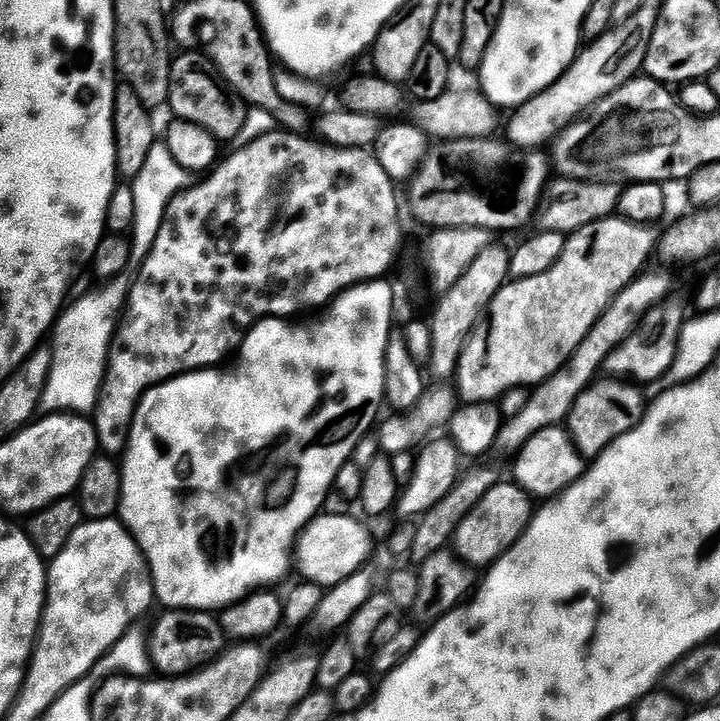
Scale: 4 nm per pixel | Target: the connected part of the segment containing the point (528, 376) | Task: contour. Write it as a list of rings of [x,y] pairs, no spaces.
[[[619,218],[599,220],[565,239],[562,258],[558,258],[546,274],[505,284],[504,289],[491,300],[484,319],[476,324],[464,344],[454,377],[457,397],[472,406],[493,403],[513,390],[524,390],[550,379],[576,353],[578,346],[582,346],[582,338],[590,334],[594,322],[602,318],[612,299],[649,267],[648,259],[658,248],[656,230],[650,224],[635,224]]]

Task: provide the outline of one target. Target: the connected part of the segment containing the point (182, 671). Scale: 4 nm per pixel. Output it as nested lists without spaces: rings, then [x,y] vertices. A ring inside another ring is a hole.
[[[168,610],[153,626],[148,636],[148,658],[151,667],[164,678],[186,676],[216,659],[226,647],[226,637],[219,619],[208,610]]]

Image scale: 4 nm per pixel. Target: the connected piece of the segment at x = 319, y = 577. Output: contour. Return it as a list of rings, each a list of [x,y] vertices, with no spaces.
[[[320,514],[300,533],[294,545],[294,568],[304,575],[302,577],[307,583],[318,584],[327,590],[369,563],[368,555],[372,552],[372,544],[368,541],[367,530],[354,516],[349,514],[334,518]]]

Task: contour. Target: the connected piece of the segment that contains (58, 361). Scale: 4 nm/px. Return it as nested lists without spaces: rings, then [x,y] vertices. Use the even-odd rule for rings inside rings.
[[[113,281],[105,292],[92,292],[81,300],[73,299],[61,311],[50,336],[52,369],[46,390],[40,399],[41,409],[48,414],[88,414],[100,400],[104,376],[108,373],[108,355],[112,339],[126,307],[129,285]]]

